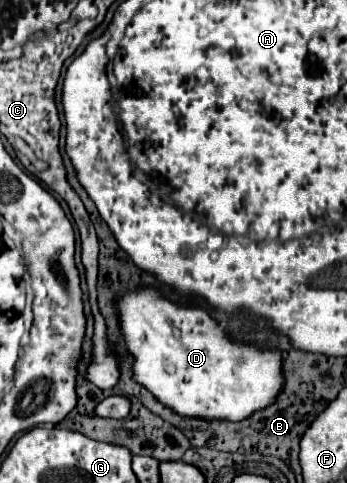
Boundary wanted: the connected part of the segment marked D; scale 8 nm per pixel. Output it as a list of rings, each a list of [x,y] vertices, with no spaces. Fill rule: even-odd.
[[[135,290],[119,300],[119,324],[135,358],[135,380],[177,414],[237,422],[273,404],[283,386],[281,356],[231,342],[205,308],[173,304],[157,290]]]

